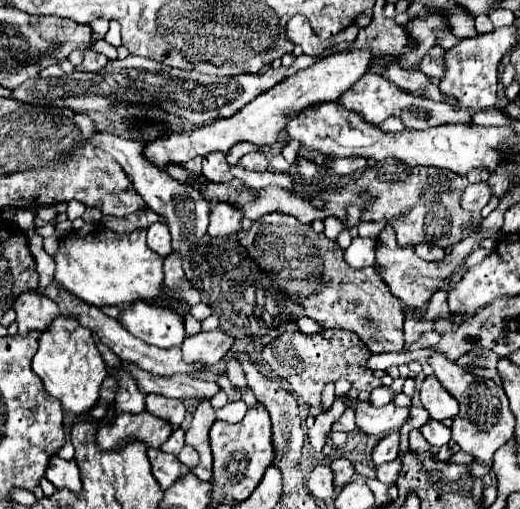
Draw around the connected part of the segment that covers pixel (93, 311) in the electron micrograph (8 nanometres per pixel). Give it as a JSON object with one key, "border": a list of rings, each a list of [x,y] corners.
{"border":[[[50,283],[44,291],[46,297],[50,297],[52,301],[56,301],[56,305],[60,307],[60,313],[64,317],[72,317],[76,319],[82,327],[88,327],[92,329],[100,341],[104,345],[108,345],[120,359],[126,359],[126,361],[132,361],[136,363],[138,367],[154,373],[154,375],[174,375],[174,373],[192,373],[192,371],[202,371],[204,367],[200,363],[194,363],[194,365],[186,365],[184,359],[182,359],[182,353],[180,353],[180,347],[170,347],[170,349],[158,349],[158,347],[152,347],[152,345],[146,345],[142,343],[140,339],[136,339],[134,335],[130,335],[116,319],[110,319],[108,315],[104,315],[98,307],[90,307],[88,303],[82,303],[80,299],[74,299],[74,295],[70,295],[68,291],[62,291],[62,287],[58,287],[56,283]]]}

